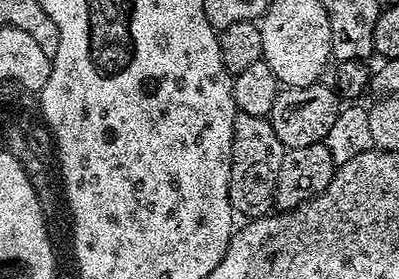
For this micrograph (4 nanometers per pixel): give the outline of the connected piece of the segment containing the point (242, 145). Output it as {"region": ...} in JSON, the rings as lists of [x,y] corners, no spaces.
{"region":[[[238,113],[233,121],[233,137],[231,138],[231,168],[229,169],[229,201],[231,210],[236,216],[244,215],[244,220],[261,219],[265,215],[272,214],[275,207],[275,190],[277,189],[277,173],[281,173],[281,161],[285,149],[281,140],[273,130],[270,118],[249,117],[249,113]]]}

